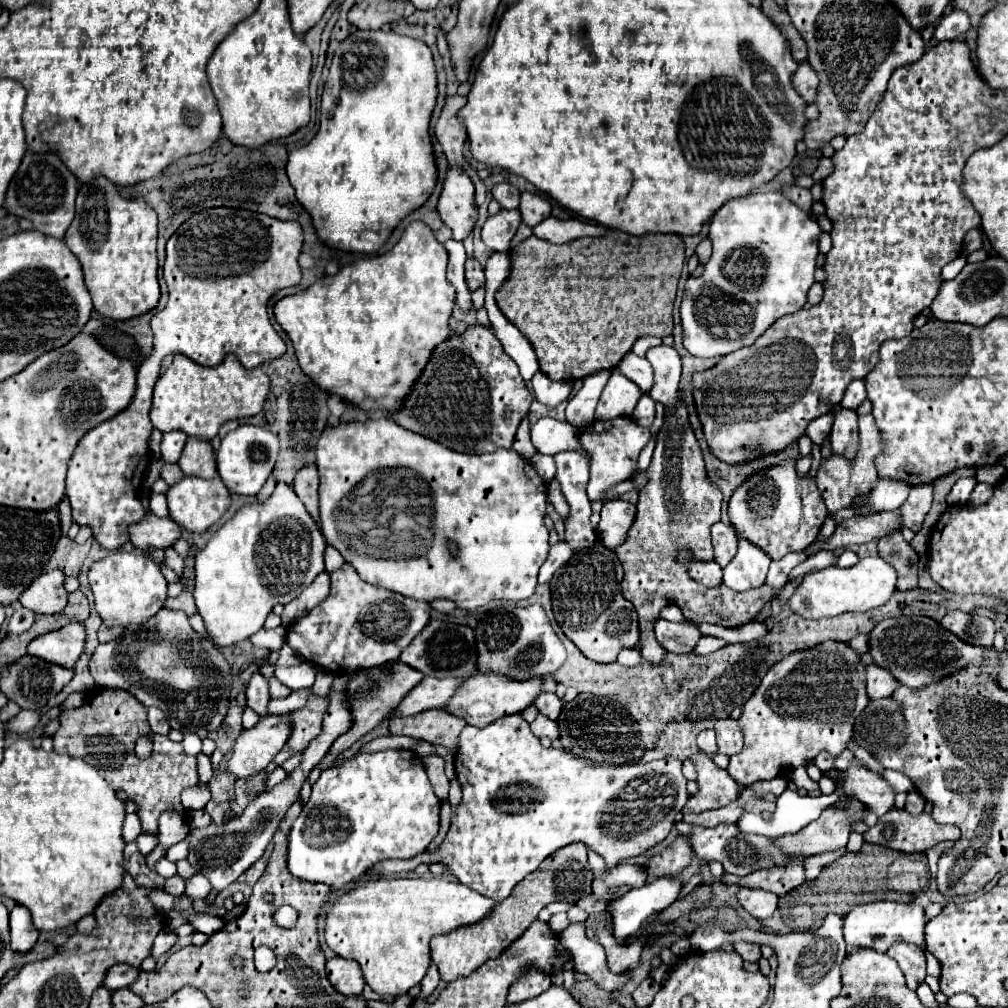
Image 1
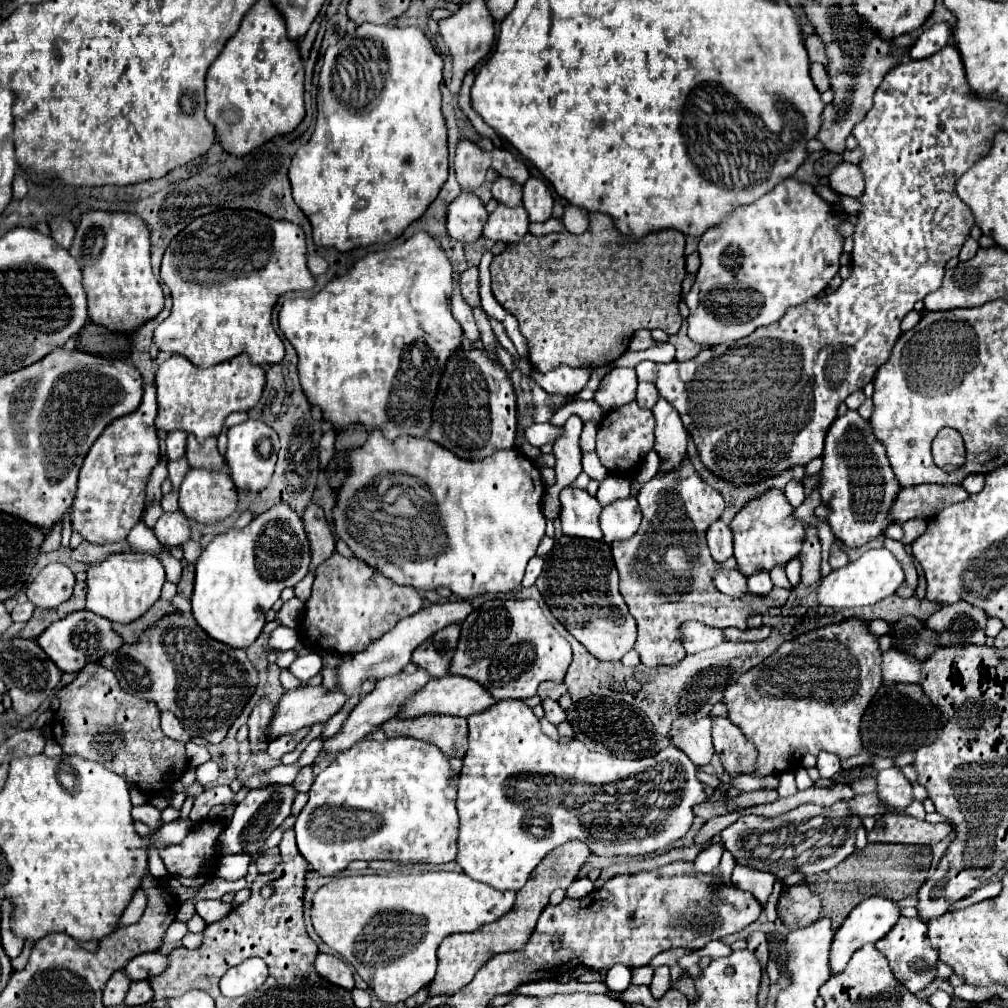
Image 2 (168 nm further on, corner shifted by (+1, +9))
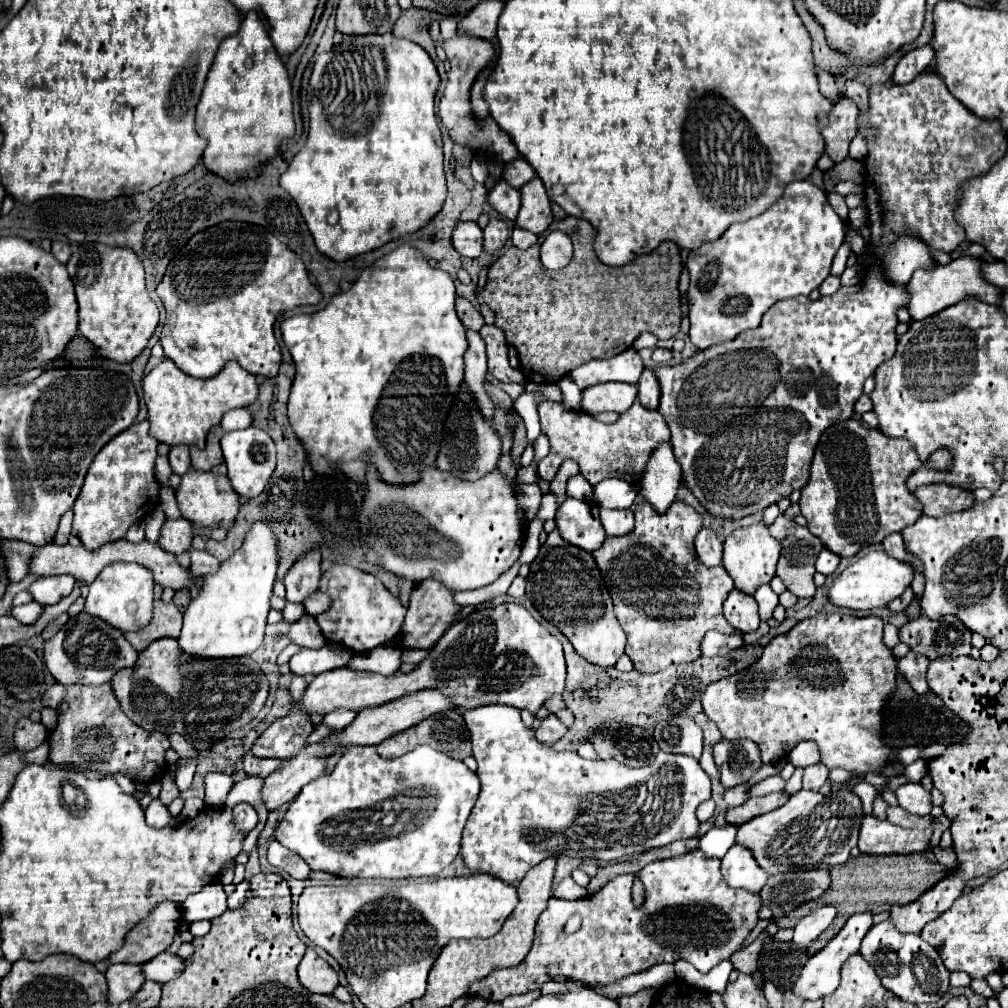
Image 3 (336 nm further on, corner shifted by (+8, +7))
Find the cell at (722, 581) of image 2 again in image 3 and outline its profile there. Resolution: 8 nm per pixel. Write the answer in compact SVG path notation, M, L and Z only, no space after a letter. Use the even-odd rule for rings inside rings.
M736 588L724 600L724 616L742 634L754 632L758 628L758 624L760 624L758 606L756 606L754 596L742 594Z

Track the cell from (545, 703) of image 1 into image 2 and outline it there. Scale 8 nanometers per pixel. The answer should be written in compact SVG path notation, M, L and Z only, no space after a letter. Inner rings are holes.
M543 700L541 702L543 704L543 708L545 708L545 718L551 722L551 724L561 724L561 722L565 722L565 710L555 702L555 700Z

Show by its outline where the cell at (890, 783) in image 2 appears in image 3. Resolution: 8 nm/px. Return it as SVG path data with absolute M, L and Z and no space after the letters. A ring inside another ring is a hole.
M906 782L894 790L898 806L904 808L910 814L930 814L932 802L930 802L930 792L924 790L920 784Z

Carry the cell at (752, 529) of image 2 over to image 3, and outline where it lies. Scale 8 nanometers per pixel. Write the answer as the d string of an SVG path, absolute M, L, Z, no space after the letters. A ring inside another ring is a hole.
M756 522L746 528L738 528L724 540L722 566L732 576L734 586L746 594L754 594L760 584L766 584L776 574L776 564L780 558L780 540L776 540L764 522Z

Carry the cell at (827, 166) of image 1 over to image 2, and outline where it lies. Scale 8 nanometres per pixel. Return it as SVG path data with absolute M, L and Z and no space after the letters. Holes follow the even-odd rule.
M843 162L839 164L831 176L831 188L839 194L845 194L845 196L853 196L853 198L859 198L863 192L865 192L865 178L863 178L863 172L859 170L859 166L851 164L851 162Z

